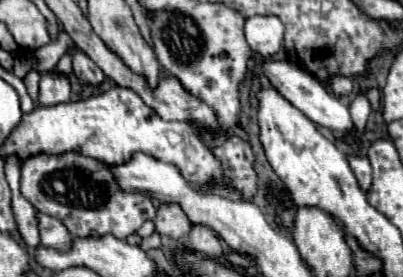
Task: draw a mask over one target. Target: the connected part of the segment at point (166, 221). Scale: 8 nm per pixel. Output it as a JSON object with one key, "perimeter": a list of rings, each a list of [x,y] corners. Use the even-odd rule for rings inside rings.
{"perimeter":[[[160,204],[154,224],[156,224],[158,234],[170,236],[174,240],[184,238],[192,228],[192,222],[184,214],[184,210],[176,204]]]}

